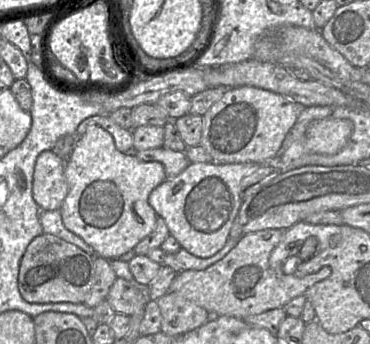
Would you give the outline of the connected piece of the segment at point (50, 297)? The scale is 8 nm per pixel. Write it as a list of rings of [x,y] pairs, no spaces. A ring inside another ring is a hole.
[[[52,234],[35,237],[20,262],[18,288],[21,296],[29,303],[84,303],[94,284],[96,256]]]

